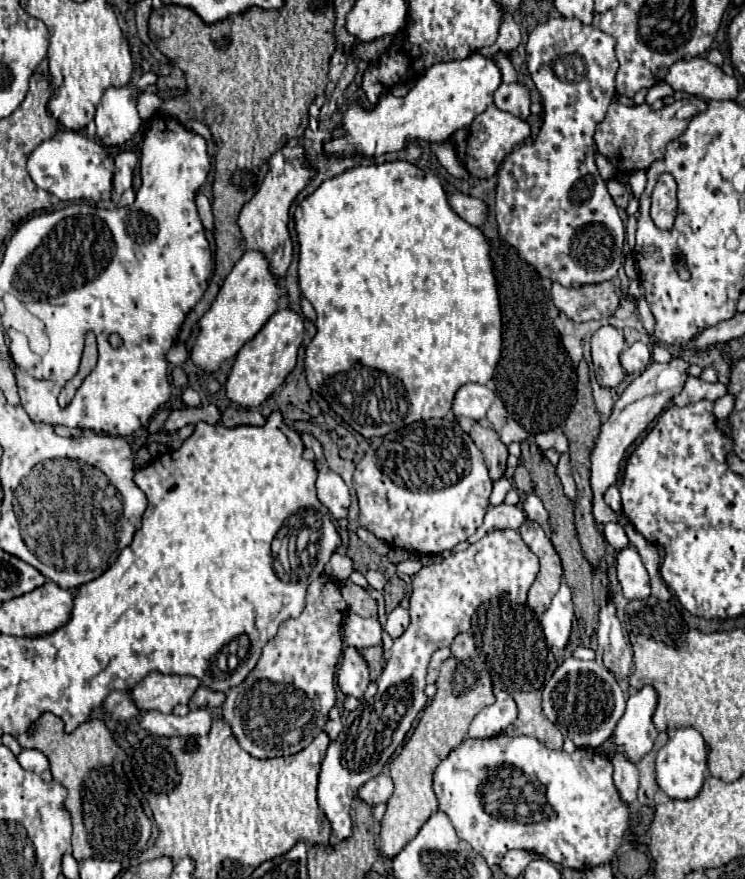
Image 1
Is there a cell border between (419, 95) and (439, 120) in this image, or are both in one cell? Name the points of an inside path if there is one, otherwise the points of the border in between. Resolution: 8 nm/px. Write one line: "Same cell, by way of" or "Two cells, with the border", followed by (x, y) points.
Same cell, by way of (428, 115)

